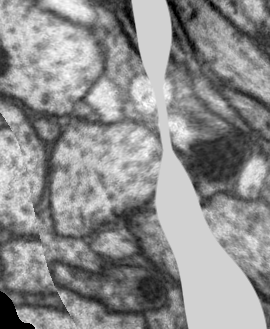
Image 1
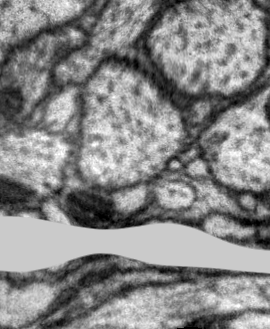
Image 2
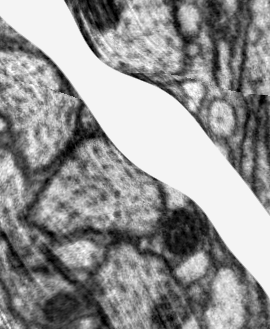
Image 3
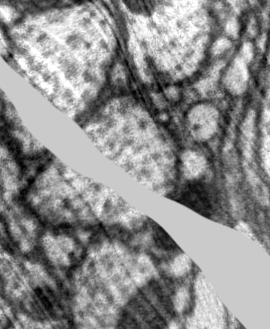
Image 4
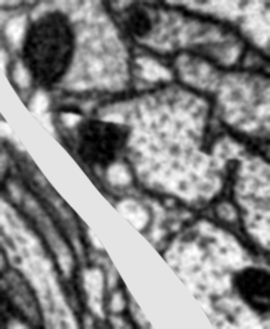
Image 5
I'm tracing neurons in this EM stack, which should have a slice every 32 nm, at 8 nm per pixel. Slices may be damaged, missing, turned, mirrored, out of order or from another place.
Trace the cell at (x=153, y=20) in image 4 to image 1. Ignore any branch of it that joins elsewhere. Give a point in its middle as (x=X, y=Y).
(x=6, y=43)

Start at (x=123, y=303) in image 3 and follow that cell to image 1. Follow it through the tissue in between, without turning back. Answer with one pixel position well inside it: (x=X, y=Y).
(x=241, y=239)

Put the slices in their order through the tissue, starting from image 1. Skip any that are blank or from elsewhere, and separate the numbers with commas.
1, 3, 2, 4, 5

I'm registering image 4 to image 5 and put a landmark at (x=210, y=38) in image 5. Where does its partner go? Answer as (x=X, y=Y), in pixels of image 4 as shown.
(x=1, y=252)

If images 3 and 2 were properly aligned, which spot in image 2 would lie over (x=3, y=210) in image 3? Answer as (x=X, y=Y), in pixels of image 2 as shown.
(x=108, y=33)

